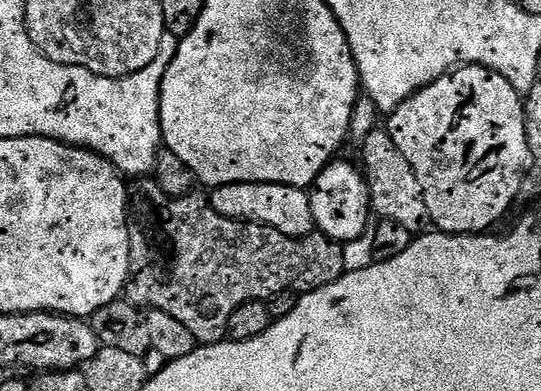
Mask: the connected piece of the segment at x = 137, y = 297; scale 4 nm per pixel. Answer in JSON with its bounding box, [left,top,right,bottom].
[126,179,345,345]

